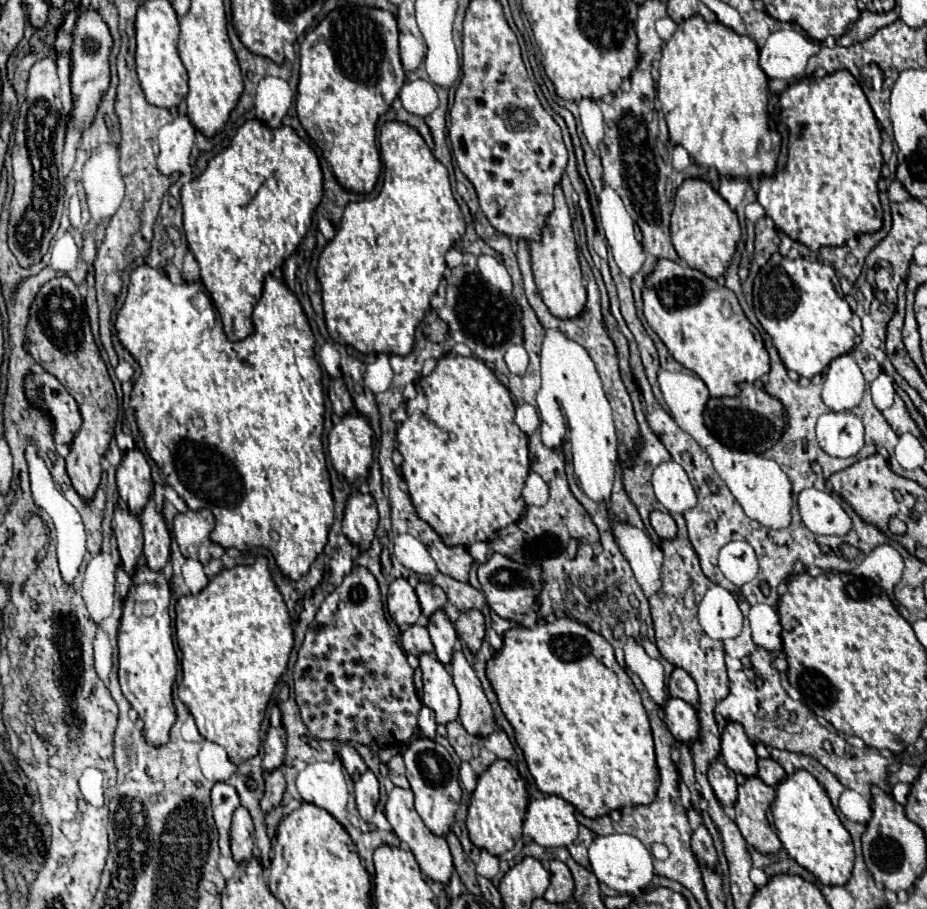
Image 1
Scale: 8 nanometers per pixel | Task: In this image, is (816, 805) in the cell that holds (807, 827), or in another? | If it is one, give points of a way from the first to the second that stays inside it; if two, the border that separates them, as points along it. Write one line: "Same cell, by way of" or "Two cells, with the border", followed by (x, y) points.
Same cell, by way of (811, 815)

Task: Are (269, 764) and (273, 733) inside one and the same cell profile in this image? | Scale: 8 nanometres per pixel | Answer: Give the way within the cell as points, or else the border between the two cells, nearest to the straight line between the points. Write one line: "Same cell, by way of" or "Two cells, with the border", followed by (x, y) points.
Same cell, by way of (278, 749)

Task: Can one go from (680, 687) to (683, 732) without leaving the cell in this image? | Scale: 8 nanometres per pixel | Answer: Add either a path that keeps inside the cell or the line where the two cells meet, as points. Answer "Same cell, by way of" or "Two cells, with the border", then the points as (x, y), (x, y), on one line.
Two cells, with the border (669, 697), (684, 700), (684, 702), (691, 704), (695, 709), (698, 710)

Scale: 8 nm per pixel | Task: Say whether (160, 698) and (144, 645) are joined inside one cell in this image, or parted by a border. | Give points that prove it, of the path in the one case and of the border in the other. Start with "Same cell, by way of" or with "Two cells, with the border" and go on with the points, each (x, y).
Same cell, by way of (159, 697)

